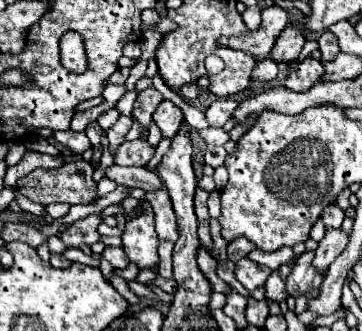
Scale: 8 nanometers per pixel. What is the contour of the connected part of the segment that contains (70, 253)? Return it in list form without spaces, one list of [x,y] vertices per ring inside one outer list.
[[[66,249],[66,251],[64,251],[64,257],[66,257],[68,261],[78,261],[78,263],[84,263],[84,265],[100,267],[100,261],[98,261],[98,259],[84,255],[80,249]]]

